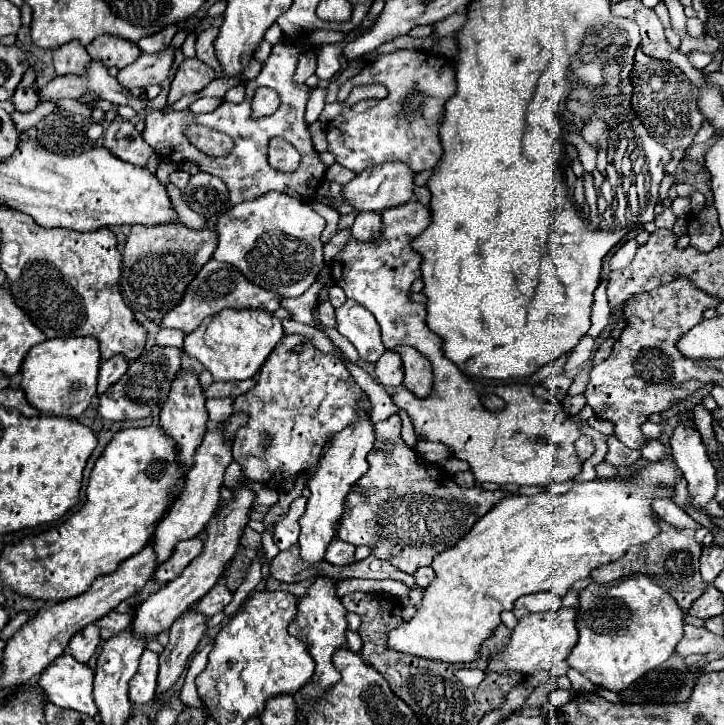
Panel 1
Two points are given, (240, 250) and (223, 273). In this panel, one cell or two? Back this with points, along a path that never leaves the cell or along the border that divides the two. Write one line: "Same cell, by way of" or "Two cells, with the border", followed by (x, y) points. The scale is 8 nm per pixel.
Two cells, with the border (213, 258), (232, 264), (250, 283), (256, 284), (266, 291), (276, 293), (276, 295), (281, 295), (283, 298)

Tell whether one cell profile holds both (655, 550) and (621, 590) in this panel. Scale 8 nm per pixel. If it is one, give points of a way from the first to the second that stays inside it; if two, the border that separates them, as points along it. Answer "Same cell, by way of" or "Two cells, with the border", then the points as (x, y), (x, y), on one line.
Two cells, with the border (594, 581), (599, 584), (610, 584), (611, 582), (628, 578), (630, 575), (644, 574), (655, 579), (658, 585), (668, 591), (670, 595)

